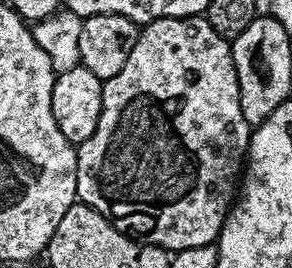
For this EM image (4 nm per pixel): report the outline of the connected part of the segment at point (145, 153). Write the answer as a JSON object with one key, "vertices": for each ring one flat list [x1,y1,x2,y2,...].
{"vertices":[[203,16,157,18,140,29,137,44,133,44,133,52,129,52,129,60,125,60,121,72,103,82,101,116,97,120,97,128,93,128,93,136,89,136,89,140,78,143,77,146,76,199,89,208,101,212,101,216,109,219,113,228,117,228,117,232,159,246,162,250,174,252,212,245,218,239,223,221,227,219,227,211,236,201,237,187,241,182,241,171,245,166,247,147,251,144,252,133,252,127,248,126,245,116,241,116,239,85,231,55,231,42,213,32,213,28]]}

